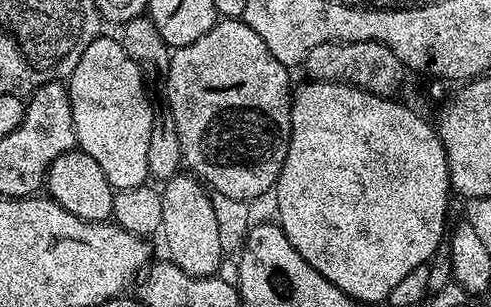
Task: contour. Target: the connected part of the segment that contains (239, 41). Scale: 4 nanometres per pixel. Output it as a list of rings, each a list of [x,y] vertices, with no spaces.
[[[241,18],[219,19],[212,26],[212,30],[208,30],[208,34],[196,38],[196,42],[171,51],[170,65],[164,77],[166,104],[170,107],[168,116],[169,119],[176,122],[176,134],[180,134],[180,150],[182,151],[185,167],[197,179],[201,180],[203,185],[209,186],[215,193],[227,195],[228,198],[254,202],[257,196],[264,195],[269,188],[271,191],[277,185],[280,178],[280,170],[284,166],[284,158],[288,154],[288,142],[290,141],[290,131],[292,130],[292,114],[290,113],[292,87],[290,88],[290,76],[286,72],[289,72],[287,65],[280,63],[275,58],[272,50],[268,50],[268,46],[264,46],[264,38],[260,38],[260,34],[256,34],[256,30],[252,30],[252,26],[248,26],[245,20]]]

